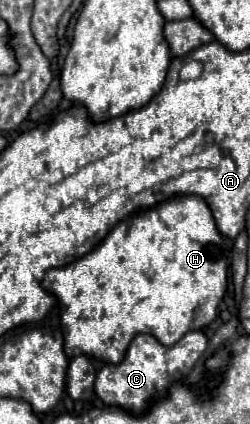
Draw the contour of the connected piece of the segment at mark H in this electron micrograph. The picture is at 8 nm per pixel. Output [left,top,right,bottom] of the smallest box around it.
[41,196,227,364]

